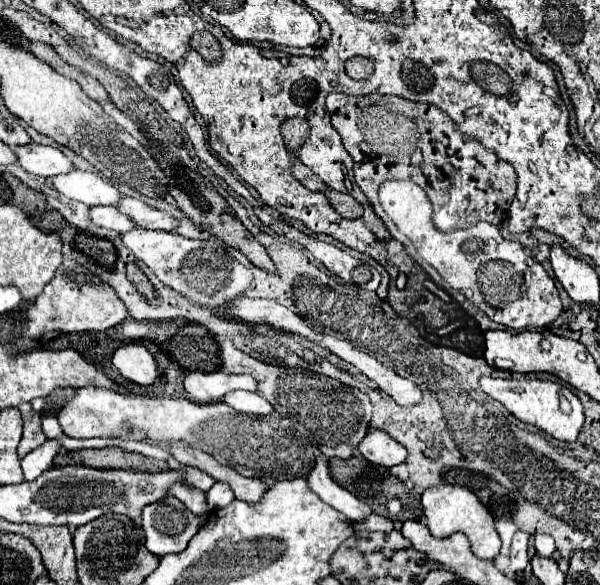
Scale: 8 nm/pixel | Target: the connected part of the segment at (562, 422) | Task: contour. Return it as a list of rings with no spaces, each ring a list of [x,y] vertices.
[[[480,378],[482,390],[498,400],[510,414],[518,420],[538,426],[548,436],[564,442],[576,442],[578,434],[584,424],[584,412],[578,396],[558,382],[544,382],[544,380],[504,380],[504,378]]]

